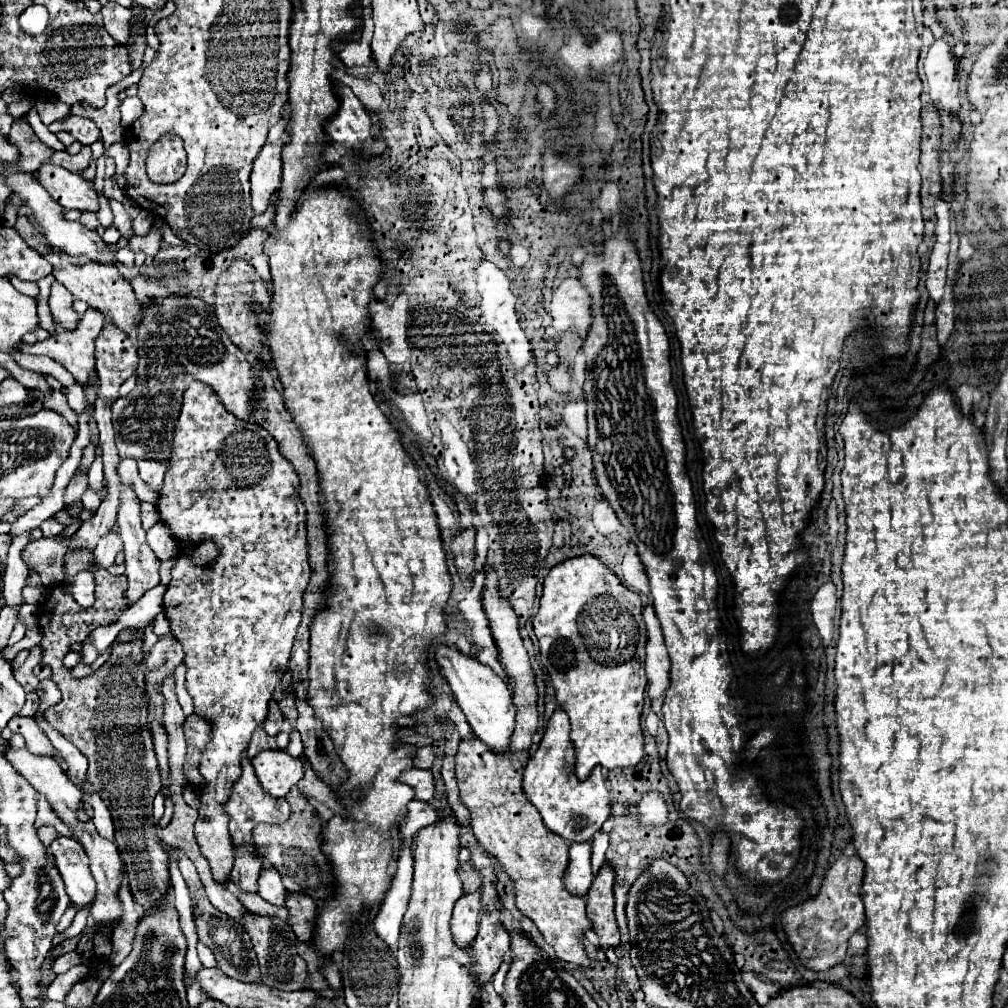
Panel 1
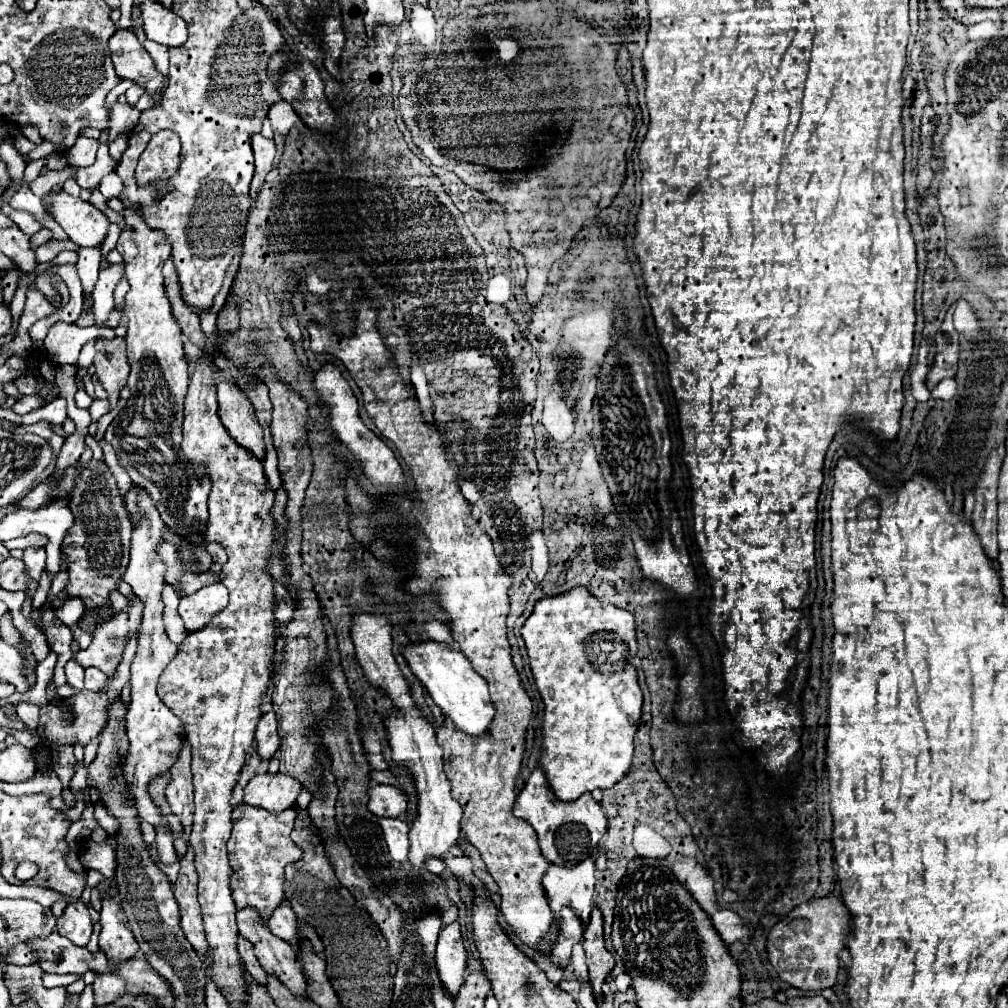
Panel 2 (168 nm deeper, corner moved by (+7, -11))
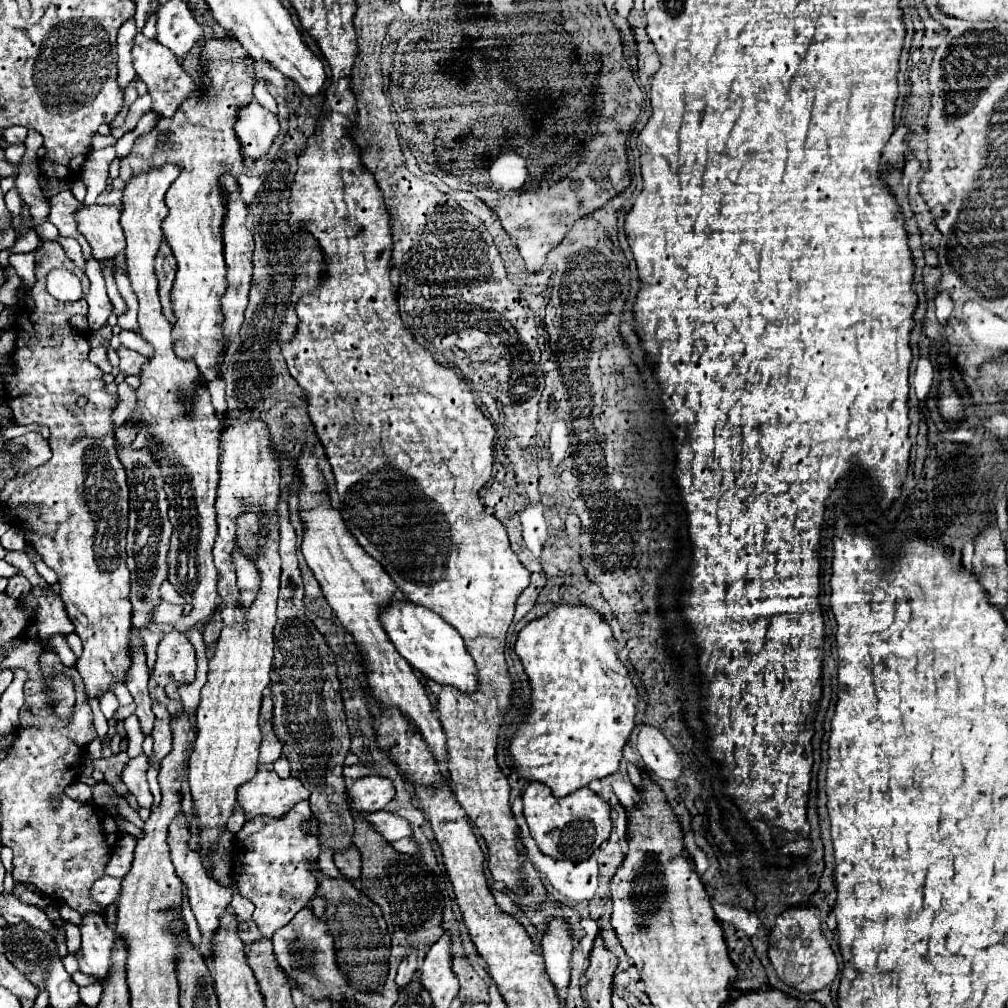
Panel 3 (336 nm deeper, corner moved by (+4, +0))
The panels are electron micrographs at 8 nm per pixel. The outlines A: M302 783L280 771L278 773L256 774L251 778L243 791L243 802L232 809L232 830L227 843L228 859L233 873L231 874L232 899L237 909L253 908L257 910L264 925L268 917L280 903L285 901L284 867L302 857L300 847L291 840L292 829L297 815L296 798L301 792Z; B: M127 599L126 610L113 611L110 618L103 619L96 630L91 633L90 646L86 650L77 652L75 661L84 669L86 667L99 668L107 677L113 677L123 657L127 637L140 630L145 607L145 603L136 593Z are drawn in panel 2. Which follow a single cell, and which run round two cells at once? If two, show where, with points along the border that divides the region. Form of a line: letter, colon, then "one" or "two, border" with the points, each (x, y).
A: two, border (243, 802), (258, 805), (272, 813), (277, 813), (287, 807), (295, 807)
B: one

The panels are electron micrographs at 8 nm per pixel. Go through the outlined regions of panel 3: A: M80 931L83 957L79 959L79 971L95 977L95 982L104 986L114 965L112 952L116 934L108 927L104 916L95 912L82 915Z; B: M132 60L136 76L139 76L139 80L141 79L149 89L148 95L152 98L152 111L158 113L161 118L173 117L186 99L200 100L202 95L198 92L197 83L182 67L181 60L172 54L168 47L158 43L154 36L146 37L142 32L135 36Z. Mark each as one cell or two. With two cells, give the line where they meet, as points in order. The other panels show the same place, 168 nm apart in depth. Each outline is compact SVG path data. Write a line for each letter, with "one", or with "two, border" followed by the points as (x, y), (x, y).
A: one
B: one

